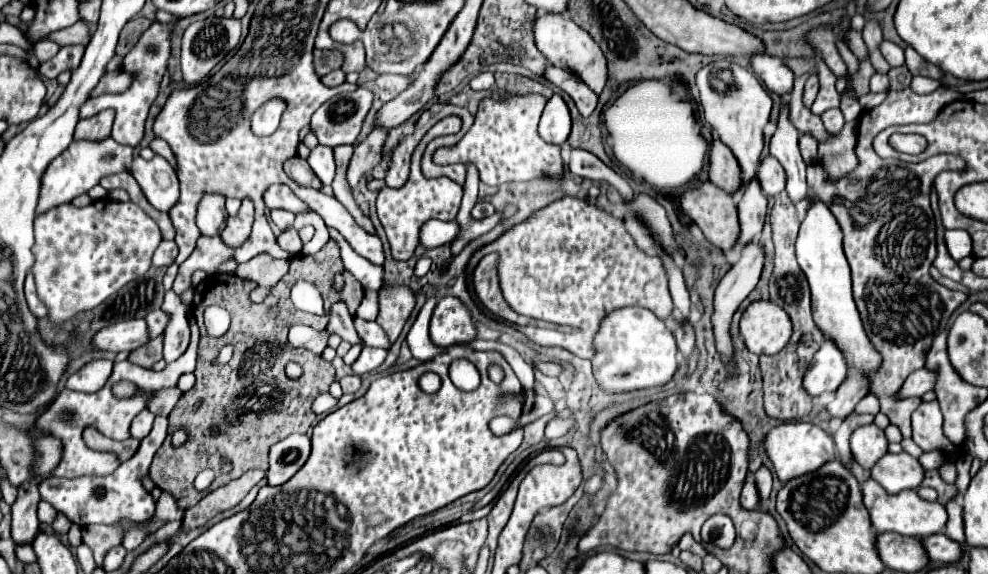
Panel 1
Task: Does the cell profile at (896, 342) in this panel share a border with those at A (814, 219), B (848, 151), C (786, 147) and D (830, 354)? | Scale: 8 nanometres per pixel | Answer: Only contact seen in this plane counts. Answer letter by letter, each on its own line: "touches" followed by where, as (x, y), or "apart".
A: touches (851, 288)
B: touches (855, 155)
C: touches (807, 182)
D: apart

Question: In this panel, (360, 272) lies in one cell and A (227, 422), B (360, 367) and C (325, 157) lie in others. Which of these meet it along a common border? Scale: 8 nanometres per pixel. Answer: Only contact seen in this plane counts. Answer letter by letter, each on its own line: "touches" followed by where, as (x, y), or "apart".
A: touches (344, 265)
B: apart
C: apart

